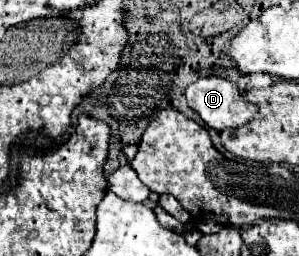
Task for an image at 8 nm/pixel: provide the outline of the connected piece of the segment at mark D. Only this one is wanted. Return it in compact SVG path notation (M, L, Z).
M203 77L197 79L195 83L191 83L185 89L185 97L187 97L187 105L215 131L223 131L223 129L237 129L241 125L245 125L249 119L253 119L255 115L255 105L251 105L241 91L237 89L235 83L221 79L221 77Z

